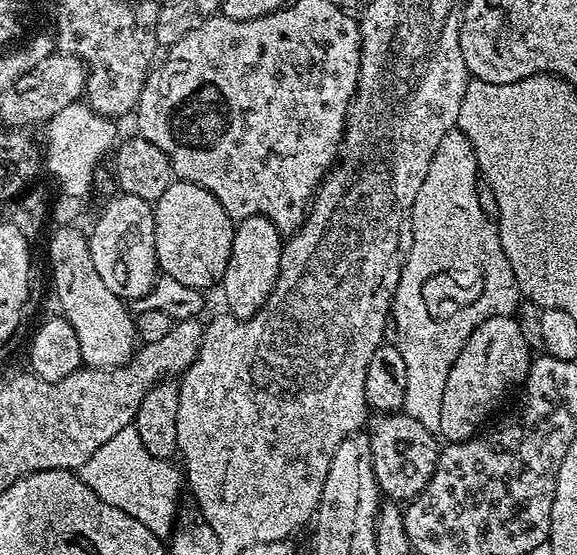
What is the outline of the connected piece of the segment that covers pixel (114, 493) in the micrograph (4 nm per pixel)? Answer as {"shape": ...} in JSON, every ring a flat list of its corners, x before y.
{"shape":[[134,425,121,428,121,432,101,444,77,473,86,486,105,500,105,504,113,504,113,508,121,508,121,512,141,520,153,536,170,539,181,510,179,493,184,493,185,482,174,461,153,456,153,452,141,444,141,436,137,436]]}

